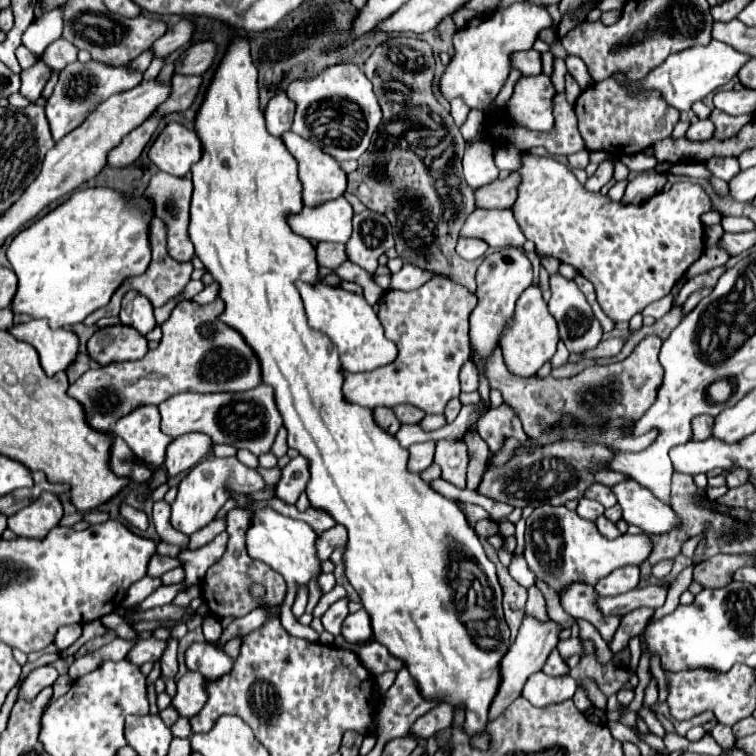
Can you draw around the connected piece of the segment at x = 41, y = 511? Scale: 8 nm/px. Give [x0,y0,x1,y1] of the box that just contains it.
[8,492,64,538]

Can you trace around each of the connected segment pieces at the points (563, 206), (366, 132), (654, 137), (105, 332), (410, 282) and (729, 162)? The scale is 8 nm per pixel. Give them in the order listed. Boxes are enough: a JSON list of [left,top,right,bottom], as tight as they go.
[[512,152,712,322],[264,64,382,162],[574,78,680,156],[88,324,148,366],[390,264,438,290],[704,158,740,182]]

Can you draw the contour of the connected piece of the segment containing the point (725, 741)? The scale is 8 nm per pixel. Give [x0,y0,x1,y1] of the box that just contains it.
[710,723,736,749]

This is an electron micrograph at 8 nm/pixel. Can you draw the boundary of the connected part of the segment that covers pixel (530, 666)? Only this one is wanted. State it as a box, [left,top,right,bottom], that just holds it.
[490,616,562,720]

